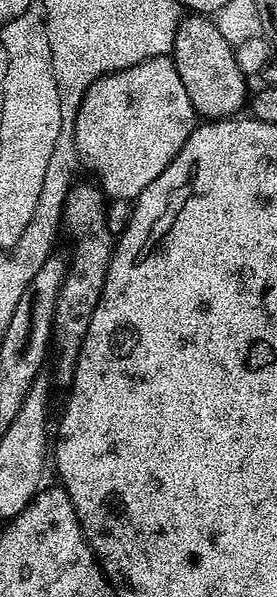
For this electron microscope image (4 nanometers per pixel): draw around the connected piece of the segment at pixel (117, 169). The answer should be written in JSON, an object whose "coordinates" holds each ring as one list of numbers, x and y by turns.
{"coordinates":[[156,56,101,76,91,85,75,118,75,146,80,163,97,172,96,179,106,197,133,202,147,190,147,186,151,186,151,182,155,182,155,178,159,178,159,174,163,174,163,170,167,170,198,123,197,111,191,106,191,98,187,98,179,70,175,70,169,56]]}

